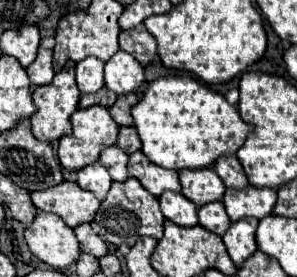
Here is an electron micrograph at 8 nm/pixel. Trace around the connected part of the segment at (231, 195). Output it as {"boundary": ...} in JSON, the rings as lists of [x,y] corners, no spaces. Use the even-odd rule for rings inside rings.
{"boundary":[[[245,186],[243,190],[227,188],[223,196],[223,206],[231,220],[241,220],[245,216],[265,218],[273,212],[273,204],[277,200],[277,192],[273,188],[255,188]]]}

